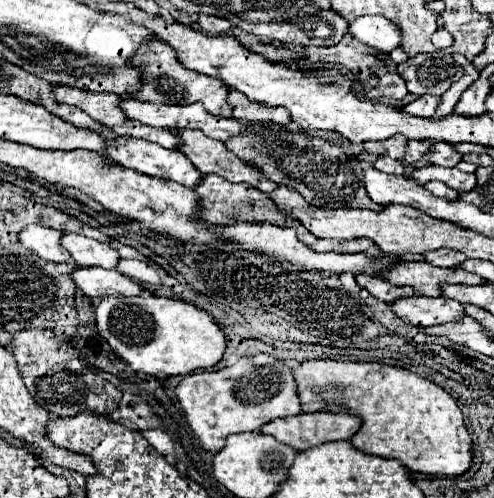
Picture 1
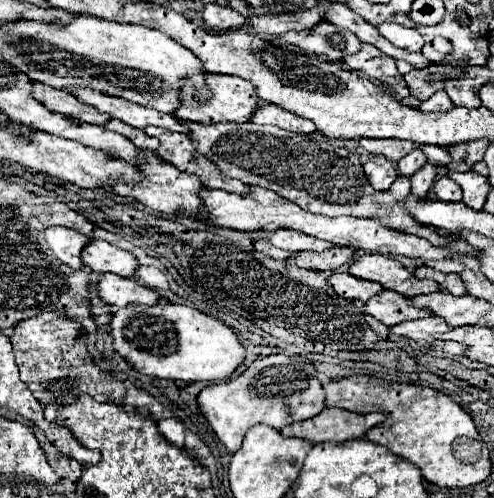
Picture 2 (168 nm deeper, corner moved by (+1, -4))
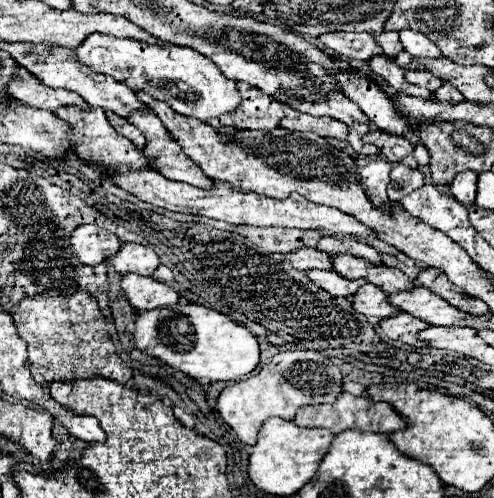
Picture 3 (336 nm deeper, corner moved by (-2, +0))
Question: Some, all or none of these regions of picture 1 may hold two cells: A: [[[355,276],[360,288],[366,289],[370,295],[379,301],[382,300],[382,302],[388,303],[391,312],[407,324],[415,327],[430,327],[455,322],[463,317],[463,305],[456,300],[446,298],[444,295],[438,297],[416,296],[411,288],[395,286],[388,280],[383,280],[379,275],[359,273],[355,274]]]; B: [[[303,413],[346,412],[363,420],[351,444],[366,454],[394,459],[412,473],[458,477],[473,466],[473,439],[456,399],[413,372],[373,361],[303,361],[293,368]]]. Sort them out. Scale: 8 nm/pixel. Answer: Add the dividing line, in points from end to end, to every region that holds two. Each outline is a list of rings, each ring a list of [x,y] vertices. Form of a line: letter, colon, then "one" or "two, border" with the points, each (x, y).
A: two, border (415, 295), (399, 297), (388, 304)
B: one

